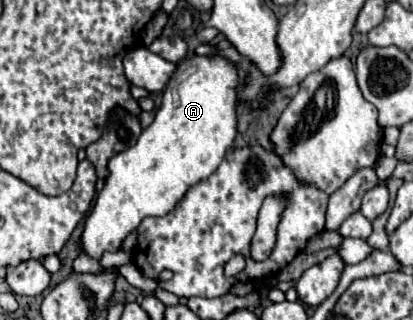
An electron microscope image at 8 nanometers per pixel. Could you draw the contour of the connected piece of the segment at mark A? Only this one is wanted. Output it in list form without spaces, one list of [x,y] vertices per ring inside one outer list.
[[[192,55],[178,63],[178,71],[166,85],[164,99],[156,111],[154,123],[142,131],[134,147],[116,153],[108,163],[110,173],[106,177],[106,185],[98,193],[98,199],[94,201],[82,233],[82,249],[90,257],[100,259],[104,251],[118,251],[126,235],[134,231],[144,217],[166,215],[184,197],[188,187],[206,179],[218,169],[238,133],[238,119],[236,119],[236,107],[240,101],[238,89],[240,89],[238,69],[232,61],[228,61],[222,55],[212,57]]]

